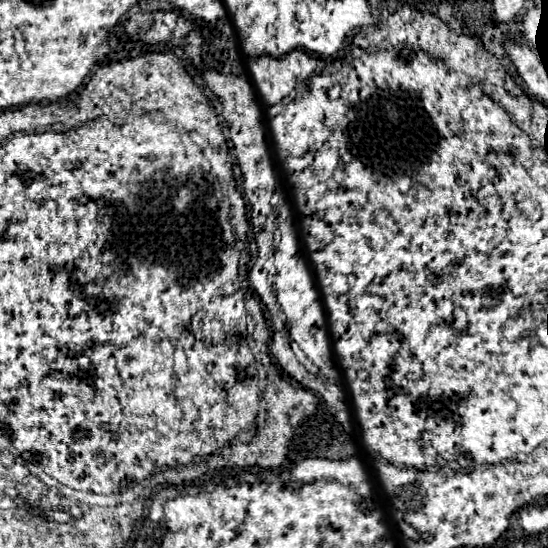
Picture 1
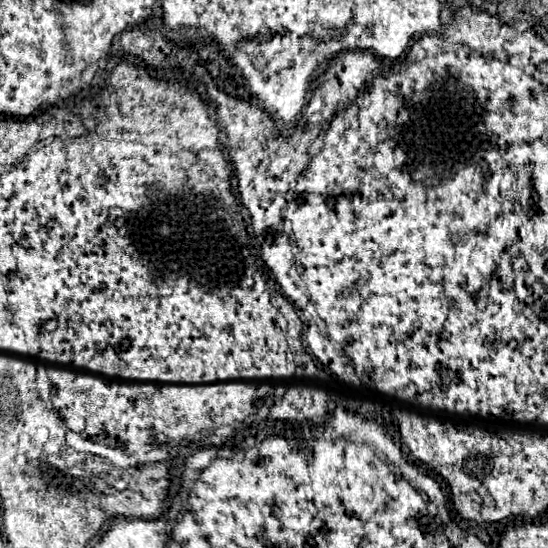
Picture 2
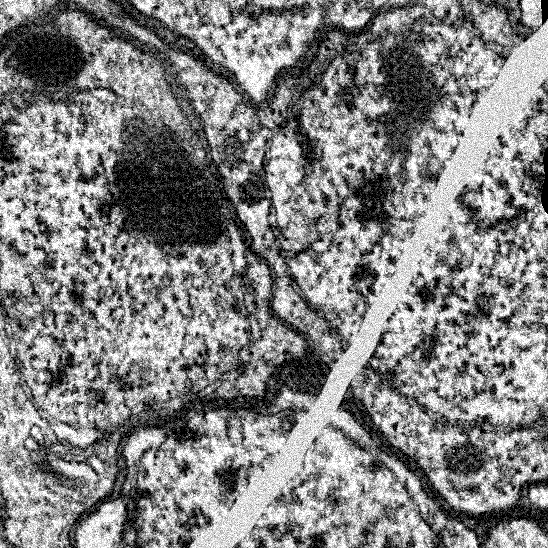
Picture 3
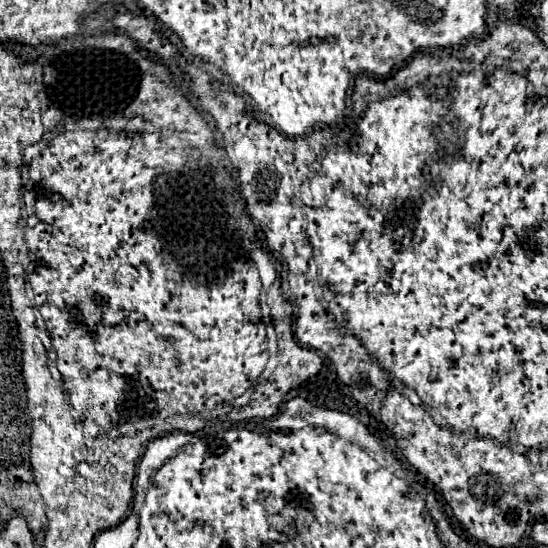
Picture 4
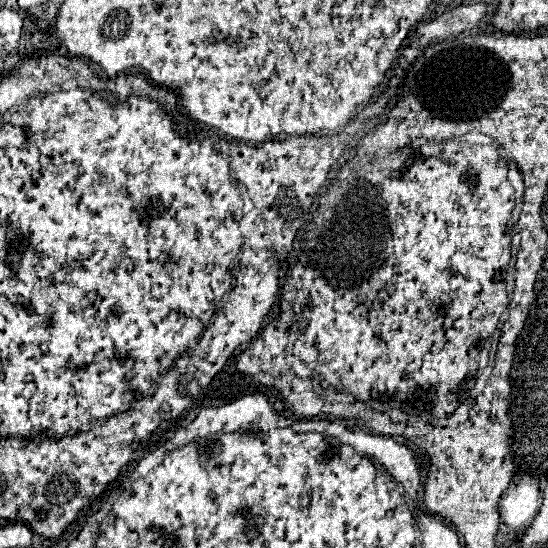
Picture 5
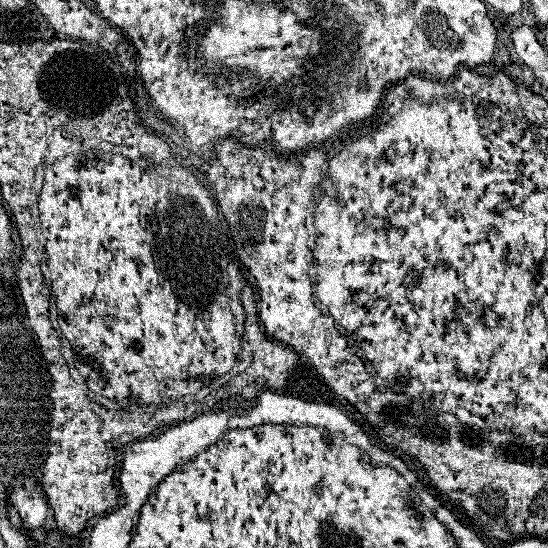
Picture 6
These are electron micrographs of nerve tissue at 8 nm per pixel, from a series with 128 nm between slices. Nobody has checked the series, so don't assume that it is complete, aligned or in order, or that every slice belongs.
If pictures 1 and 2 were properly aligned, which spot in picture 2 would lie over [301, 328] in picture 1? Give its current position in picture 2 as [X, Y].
[341, 330]

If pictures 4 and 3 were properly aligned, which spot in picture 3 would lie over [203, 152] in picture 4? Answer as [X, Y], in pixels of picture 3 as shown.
[163, 137]

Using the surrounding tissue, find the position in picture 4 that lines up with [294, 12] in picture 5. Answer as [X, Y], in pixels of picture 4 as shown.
[259, 9]

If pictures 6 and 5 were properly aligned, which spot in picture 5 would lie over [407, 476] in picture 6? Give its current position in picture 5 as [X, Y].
[129, 474]

